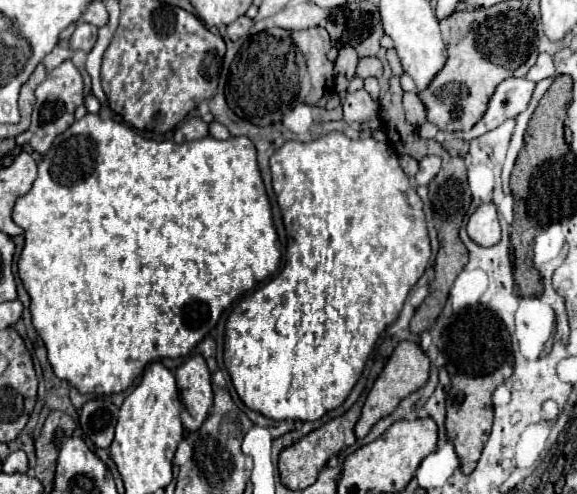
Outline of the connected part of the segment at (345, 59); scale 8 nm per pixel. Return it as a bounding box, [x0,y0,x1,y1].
[334,47,360,79]

